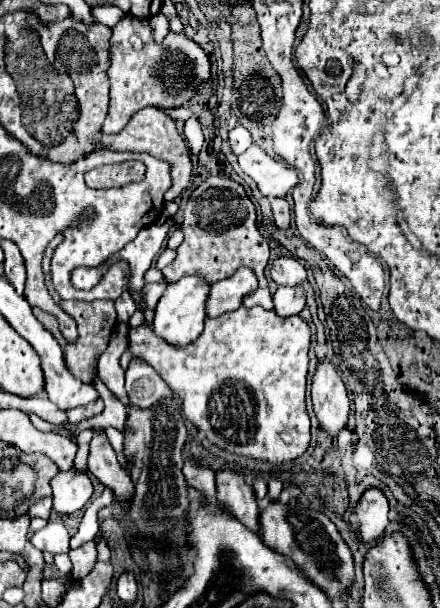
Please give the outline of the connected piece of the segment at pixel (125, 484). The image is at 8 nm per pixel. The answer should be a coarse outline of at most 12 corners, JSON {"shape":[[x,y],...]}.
{"shape":[[94,428],[88,472],[128,502],[134,486],[104,428]]}

